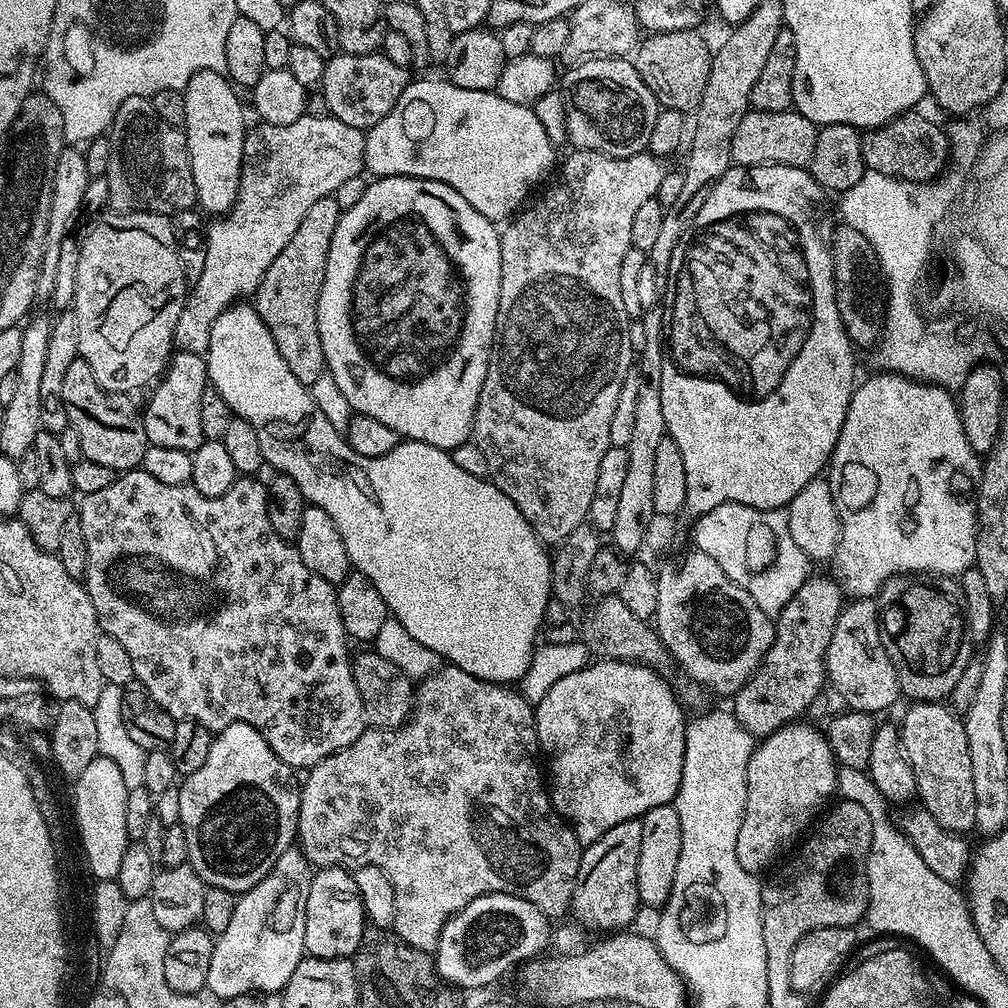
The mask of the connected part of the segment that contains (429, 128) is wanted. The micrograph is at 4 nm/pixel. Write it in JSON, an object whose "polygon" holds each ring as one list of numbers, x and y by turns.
{"polygon":[[447,78,413,79,406,90,402,90,402,98,398,98,394,110,390,110,382,122,367,129,364,137,364,167,369,173,373,172,373,177,417,176,423,180,437,180,458,190,478,214,493,222,507,221,521,211,536,184,547,178,556,152,550,138,546,138,546,130,542,130,542,122,538,122,529,105,506,102,506,98,494,90,466,90,454,86]]}

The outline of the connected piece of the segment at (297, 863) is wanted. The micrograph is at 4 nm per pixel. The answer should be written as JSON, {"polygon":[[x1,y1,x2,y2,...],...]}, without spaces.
{"polygon":[[293,846,288,848,282,854,282,858,278,858,278,862,274,862,274,866,266,874,266,878,262,878,262,882,258,882,250,889,249,892,243,893,237,899,234,906,234,915,230,918,230,926,226,926,226,930,222,930,220,936,215,937,212,946,212,957,210,958,210,970,208,971,207,991,213,992,214,995,220,996,221,1001,229,1000,235,996,246,996,249,994,265,994,264,992,279,993,286,986,286,982,290,978,290,974,294,974,294,970,298,966,298,962,304,959,306,953,304,950,304,935,306,934,306,894,310,894,310,882,314,875,313,865,308,863,303,852,299,847]]}

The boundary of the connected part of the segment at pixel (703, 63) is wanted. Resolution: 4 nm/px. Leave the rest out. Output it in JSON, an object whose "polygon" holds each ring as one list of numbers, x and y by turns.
{"polygon":[[674,30,673,32,653,32,645,35,637,43,631,62,638,70,642,82,654,94,661,108,678,110,685,114,695,113,706,91,706,81,710,79,713,49,704,41,703,31]]}

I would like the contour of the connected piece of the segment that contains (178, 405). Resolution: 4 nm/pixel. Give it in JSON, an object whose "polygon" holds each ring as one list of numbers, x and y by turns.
{"polygon":[[183,350,173,351,168,367,164,369,158,383,151,389,153,392,148,405,143,405,142,408,144,429,149,444,174,446,174,450,187,452,198,450,198,446,205,441,202,434,202,390,206,390,209,386,208,362,204,356]]}

